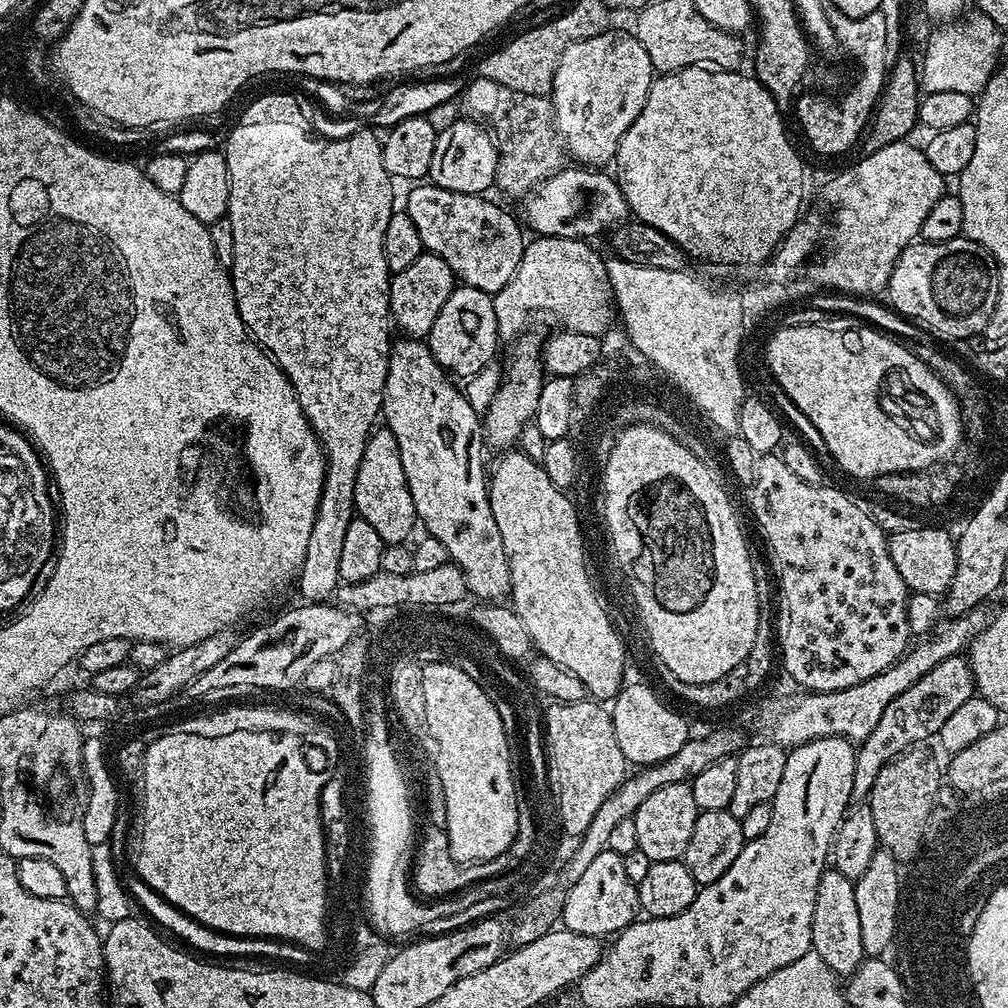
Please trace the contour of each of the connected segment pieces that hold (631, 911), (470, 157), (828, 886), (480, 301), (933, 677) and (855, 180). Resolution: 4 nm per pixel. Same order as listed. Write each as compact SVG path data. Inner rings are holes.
M604 851L586 866L586 871L563 893L564 910L562 924L574 934L586 934L597 938L615 937L637 919L641 911L637 884L630 882L626 874L624 857L617 852Z
M459 118L452 126L436 133L434 158L430 158L427 179L446 190L479 196L495 185L499 161L500 154L491 131L475 119Z
M829 867L820 876L818 894L814 898L814 922L812 923L812 951L830 966L837 977L848 978L860 969L866 957L862 946L862 925L858 923L858 902L853 880Z
M457 286L453 288L450 298L446 298L446 306L438 310L438 318L434 318L426 343L436 361L453 377L472 377L496 360L499 332L492 299L489 293L477 288Z
M964 654L951 656L938 662L938 666L934 666L934 670L926 670L926 674L922 674L922 678L918 678L918 682L914 682L914 686L910 686L910 690L902 690L902 694L898 694L898 698L894 698L894 702L890 702L890 706L886 706L886 711L882 714L878 726L874 726L873 732L856 748L854 786L852 787L853 801L860 802L867 797L874 786L874 778L878 778L884 764L888 764L895 756L901 756L906 749L927 741L924 740L927 736L935 737L940 731L942 722L946 722L946 718L950 718L950 714L954 714L954 710L958 710L958 706L962 706L962 702L970 699L975 692L976 683L972 677L972 668L968 665L967 655Z
M902 139L890 146L882 146L882 150L877 152L861 155L861 160L853 168L838 173L825 186L824 196L828 199L829 206L836 211L836 225L833 228L831 225L830 235L822 251L810 264L812 280L821 284L821 289L863 298L875 297L875 292L883 293L888 287L896 259L902 254L902 250L906 250L919 237L922 222L926 222L926 214L934 210L934 202L945 196L945 177L940 176L934 166L930 166L930 158L926 158L923 147L915 148L908 143L912 142Z

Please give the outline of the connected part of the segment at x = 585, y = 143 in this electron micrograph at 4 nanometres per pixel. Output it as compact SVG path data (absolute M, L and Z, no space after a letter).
M609 30L566 46L554 74L550 99L563 147L580 166L608 166L616 159L622 134L642 114L654 69L646 46L631 31Z

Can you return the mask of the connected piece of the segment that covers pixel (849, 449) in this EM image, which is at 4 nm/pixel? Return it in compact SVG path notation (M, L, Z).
M796 324L793 328L780 328L768 340L766 368L772 372L782 390L793 400L794 405L798 406L798 410L802 410L802 414L814 424L814 429L818 430L822 441L825 442L827 455L836 459L837 466L846 475L853 476L856 480L872 482L878 476L894 474L895 472L922 472L931 469L933 467L932 448L924 448L924 444L916 444L916 440L912 440L912 436L904 436L904 432L900 432L900 428L896 428L896 424L892 424L892 420L884 420L884 412L880 412L880 408L876 408L876 396L872 396L872 392L876 392L876 380L880 380L880 376L884 376L884 368L916 368L916 364L912 364L912 360L916 356L915 351L911 347L903 348L904 344L899 339L893 338L875 327L858 327L862 328L823 328L820 324Z

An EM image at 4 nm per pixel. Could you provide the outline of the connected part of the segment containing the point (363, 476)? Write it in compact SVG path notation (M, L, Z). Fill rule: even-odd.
M387 426L377 427L369 435L362 462L358 466L354 502L359 519L370 522L385 545L404 544L407 536L418 528L414 498L410 498L406 474L402 470L402 458L398 454L398 442Z

